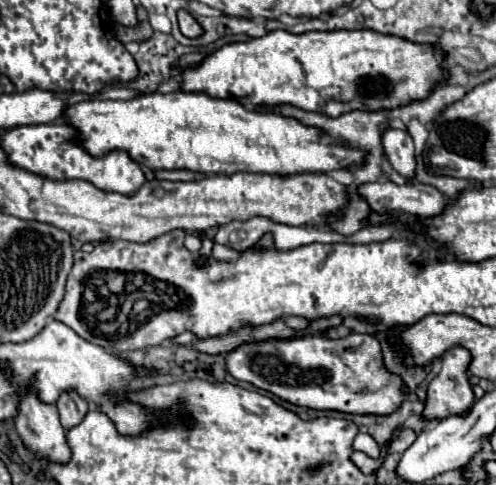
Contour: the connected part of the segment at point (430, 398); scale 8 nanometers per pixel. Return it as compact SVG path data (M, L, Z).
M451 347L441 357L441 371L427 391L427 407L423 417L445 419L449 415L465 415L473 405L473 387L469 383L471 353L465 347Z

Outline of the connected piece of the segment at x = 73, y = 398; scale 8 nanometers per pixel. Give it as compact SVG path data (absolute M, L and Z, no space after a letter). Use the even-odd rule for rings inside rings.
M69 391L59 397L57 409L61 415L61 425L65 429L73 429L85 419L85 415L89 411L89 403L85 399L81 399L75 391Z

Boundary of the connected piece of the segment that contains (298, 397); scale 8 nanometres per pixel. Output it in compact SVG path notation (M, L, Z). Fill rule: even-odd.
M341 331L341 339L335 341L319 335L305 335L293 339L243 343L227 353L225 365L237 381L247 381L293 405L309 409L389 415L401 405L403 399L415 399L413 393L403 391L403 381L399 375L383 369L381 345L377 337L357 335L351 331Z

